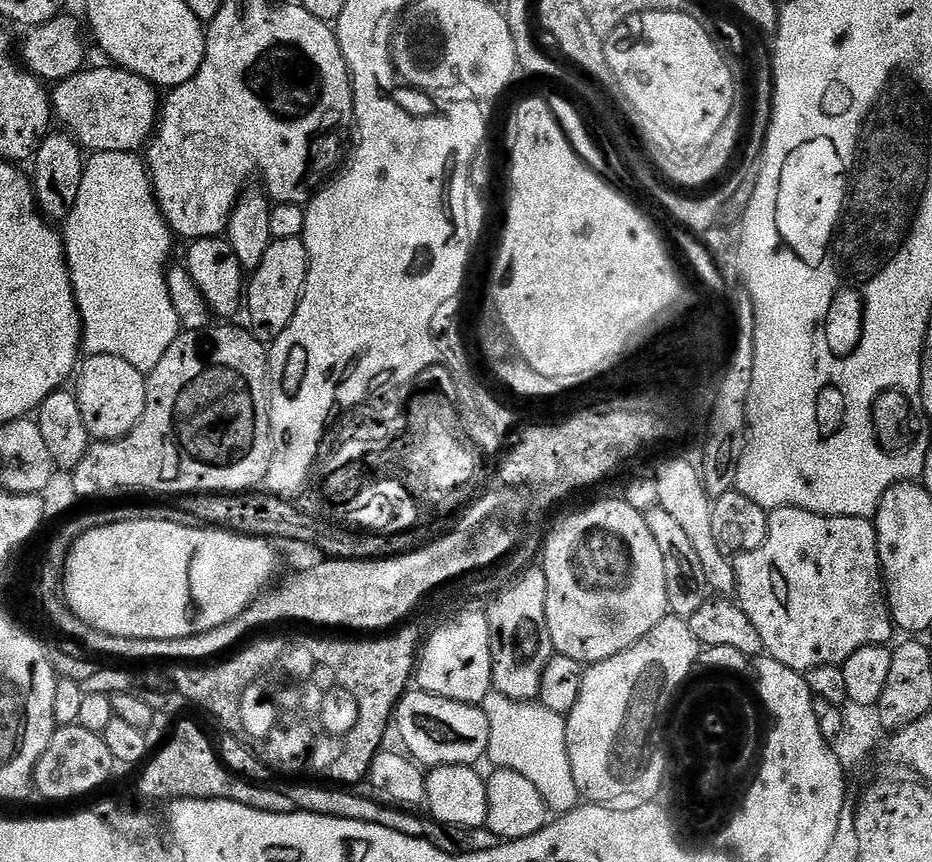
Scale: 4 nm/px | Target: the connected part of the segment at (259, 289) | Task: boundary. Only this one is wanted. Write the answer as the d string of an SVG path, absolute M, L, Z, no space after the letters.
M282 238L273 240L262 257L262 262L251 273L246 284L247 327L252 335L261 340L265 346L274 341L290 326L294 314L300 305L300 299L308 277L308 251L301 238Z

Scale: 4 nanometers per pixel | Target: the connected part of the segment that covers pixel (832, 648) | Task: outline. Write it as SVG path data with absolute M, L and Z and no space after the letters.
M773 508L768 514L768 533L766 542L758 546L758 550L739 553L734 560L736 566L736 596L740 609L754 622L754 627L762 637L764 652L773 656L782 666L790 666L795 672L809 672L814 666L830 666L831 664L843 665L854 650L862 650L867 644L887 645L888 639L894 633L892 614L888 610L888 597L884 586L884 578L880 566L878 554L878 542L876 541L876 526L871 519L863 516L823 516L817 512L811 512L805 508Z

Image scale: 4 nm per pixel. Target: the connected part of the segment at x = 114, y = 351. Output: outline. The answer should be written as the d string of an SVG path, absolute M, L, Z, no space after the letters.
M93 152L87 157L82 174L82 184L79 187L78 198L74 201L72 212L67 220L62 224L62 235L64 237L64 249L68 259L68 269L70 270L70 282L74 286L74 298L78 302L78 310L82 318L84 327L84 338L82 348L88 356L113 356L122 358L122 362L130 362L140 372L145 374L152 372L158 362L162 362L162 354L170 350L177 336L182 329L178 322L178 313L174 310L174 305L170 302L170 290L168 289L168 274L166 269L169 267L168 259L172 256L172 240L174 233L169 228L164 215L160 209L160 204L156 200L156 191L152 189L152 177L148 174L148 165L137 153L134 152Z

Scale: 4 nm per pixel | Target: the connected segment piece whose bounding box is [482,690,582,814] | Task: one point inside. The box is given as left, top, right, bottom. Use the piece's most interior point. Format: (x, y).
(525, 736)

